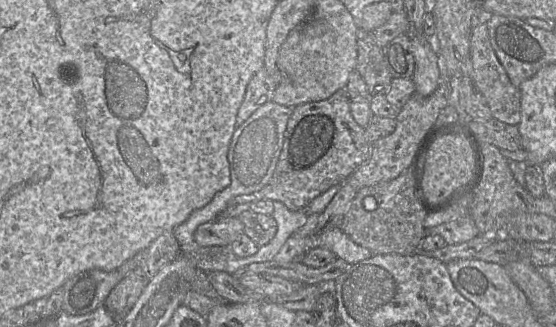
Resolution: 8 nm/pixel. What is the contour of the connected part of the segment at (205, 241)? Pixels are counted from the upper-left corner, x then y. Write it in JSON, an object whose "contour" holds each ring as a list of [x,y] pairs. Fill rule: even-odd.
{"contour":[[[232,217],[199,225],[194,240],[199,247],[226,247],[243,233],[243,223],[237,217]]]}

